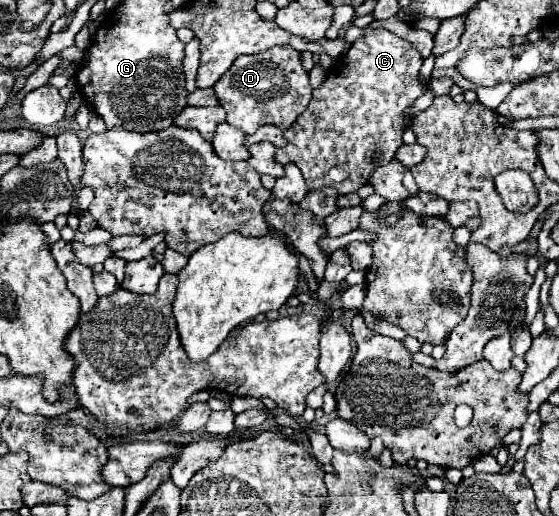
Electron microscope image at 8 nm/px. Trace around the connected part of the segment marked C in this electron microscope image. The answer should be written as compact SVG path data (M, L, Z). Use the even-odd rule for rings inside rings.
M367 29L365 35L357 39L351 45L351 49L333 63L335 67L331 67L325 83L321 85L321 91L319 93L313 91L313 99L309 101L307 109L285 131L289 143L283 149L277 149L277 161L279 163L283 161L287 165L285 165L285 175L279 177L273 187L273 195L277 199L289 199L293 203L299 203L305 197L305 181L309 189L334 187L339 194L356 192L361 185L365 185L371 173L375 171L375 167L389 163L397 147L403 143L401 133L403 127L407 125L403 117L403 109L411 105L419 95L425 93L425 83L421 81L419 75L421 63L423 59L419 51L409 41L385 29Z

